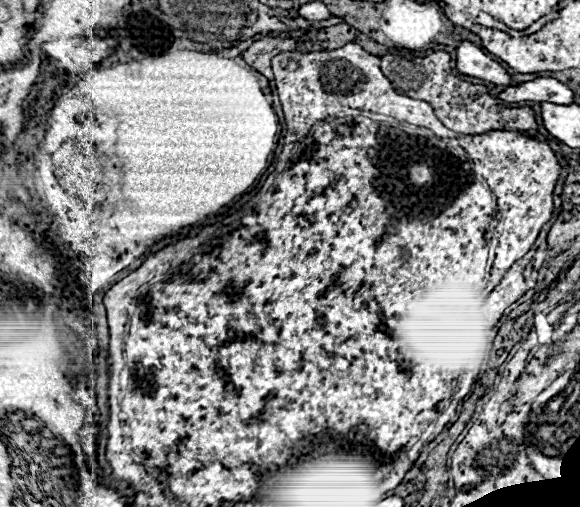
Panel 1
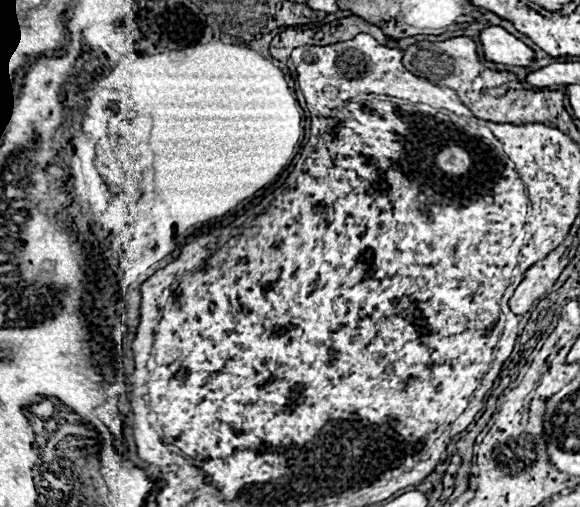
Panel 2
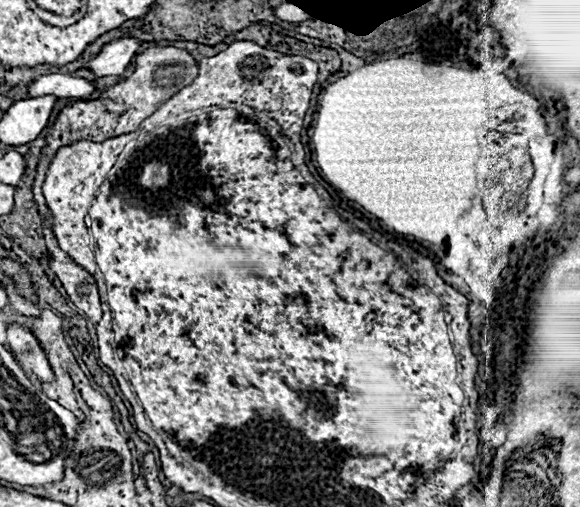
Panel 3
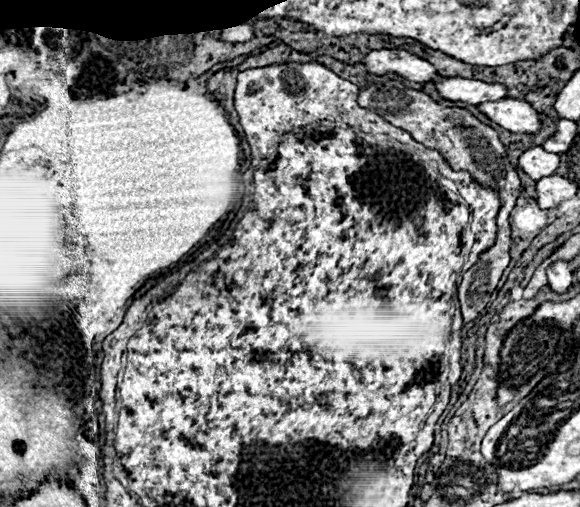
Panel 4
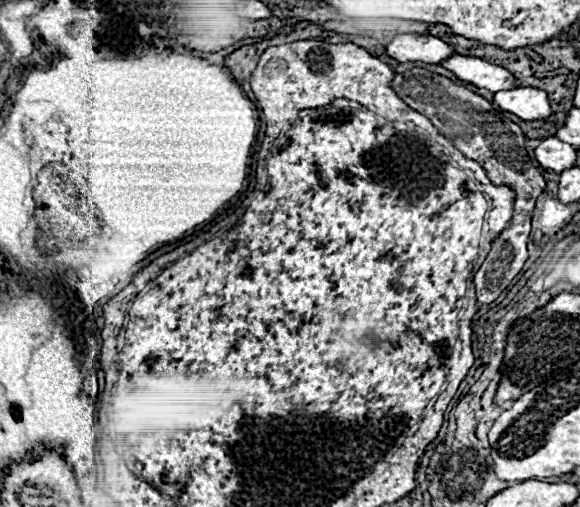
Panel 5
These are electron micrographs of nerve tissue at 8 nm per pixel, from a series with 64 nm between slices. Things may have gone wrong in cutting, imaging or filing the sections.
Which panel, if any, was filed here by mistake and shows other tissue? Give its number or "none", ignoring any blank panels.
none

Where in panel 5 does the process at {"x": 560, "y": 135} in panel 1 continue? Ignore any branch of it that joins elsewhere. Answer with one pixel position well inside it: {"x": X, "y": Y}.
{"x": 530, "y": 104}

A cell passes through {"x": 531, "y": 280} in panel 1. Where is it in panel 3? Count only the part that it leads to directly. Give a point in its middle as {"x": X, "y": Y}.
{"x": 80, "y": 287}

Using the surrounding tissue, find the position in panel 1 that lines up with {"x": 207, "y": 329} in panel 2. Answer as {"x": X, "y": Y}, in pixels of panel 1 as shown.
{"x": 175, "y": 339}

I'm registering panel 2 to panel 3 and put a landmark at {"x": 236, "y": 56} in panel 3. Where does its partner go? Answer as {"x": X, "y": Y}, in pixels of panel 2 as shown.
{"x": 365, "y": 49}

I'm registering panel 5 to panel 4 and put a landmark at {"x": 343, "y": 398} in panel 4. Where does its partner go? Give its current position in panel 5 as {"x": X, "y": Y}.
{"x": 355, "y": 374}

